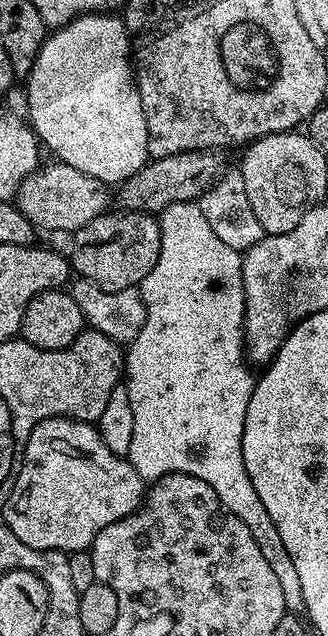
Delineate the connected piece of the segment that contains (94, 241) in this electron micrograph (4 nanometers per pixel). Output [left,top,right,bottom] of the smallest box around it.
[67,210,161,292]

